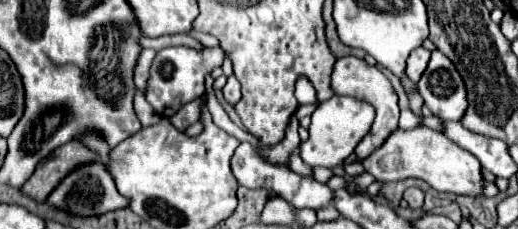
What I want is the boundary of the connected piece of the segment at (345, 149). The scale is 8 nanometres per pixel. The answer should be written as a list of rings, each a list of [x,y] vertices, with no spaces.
[[[333,96],[331,100],[321,102],[311,116],[309,140],[301,142],[303,162],[307,162],[309,166],[323,166],[323,168],[341,166],[345,158],[353,154],[361,138],[369,132],[373,116],[375,116],[375,110],[371,110],[367,102],[359,102],[351,96]]]

